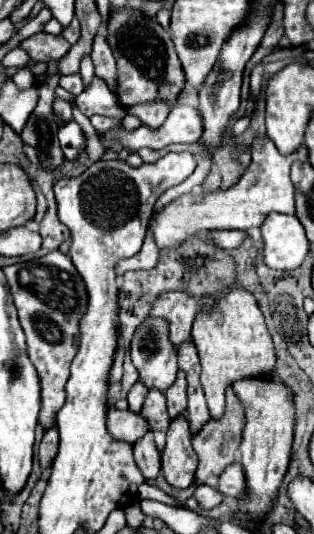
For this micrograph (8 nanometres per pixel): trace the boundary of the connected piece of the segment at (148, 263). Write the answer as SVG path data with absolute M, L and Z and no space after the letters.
M150 232L146 236L148 236L148 240L142 244L142 250L136 256L132 256L132 258L128 258L128 260L118 264L118 274L124 274L126 270L148 270L148 268L156 266L158 246L156 246L156 242L154 242Z

